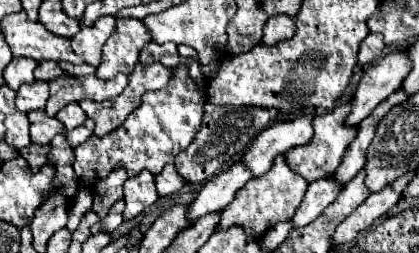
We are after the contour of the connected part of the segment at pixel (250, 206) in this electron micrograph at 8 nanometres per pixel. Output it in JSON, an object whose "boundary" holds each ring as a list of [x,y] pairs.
{"boundary":[[[279,154],[277,160],[273,160],[273,166],[267,174],[251,178],[233,198],[233,202],[223,210],[221,214],[221,226],[219,228],[229,228],[233,224],[243,224],[247,228],[247,234],[257,234],[261,236],[263,232],[267,232],[269,228],[273,228],[275,224],[283,222],[283,220],[291,220],[293,214],[297,212],[305,190],[307,190],[307,180],[303,180],[303,176],[295,174],[289,166],[287,166],[287,158],[285,154]]]}

